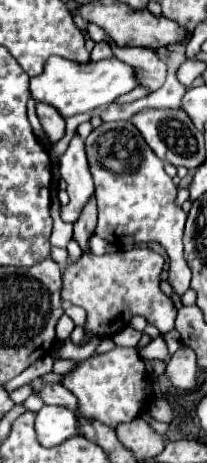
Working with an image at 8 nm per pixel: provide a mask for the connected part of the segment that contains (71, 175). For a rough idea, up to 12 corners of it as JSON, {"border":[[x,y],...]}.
{"border":[[75,135],[59,159],[69,205],[61,219],[75,223],[95,187],[85,143]]}

